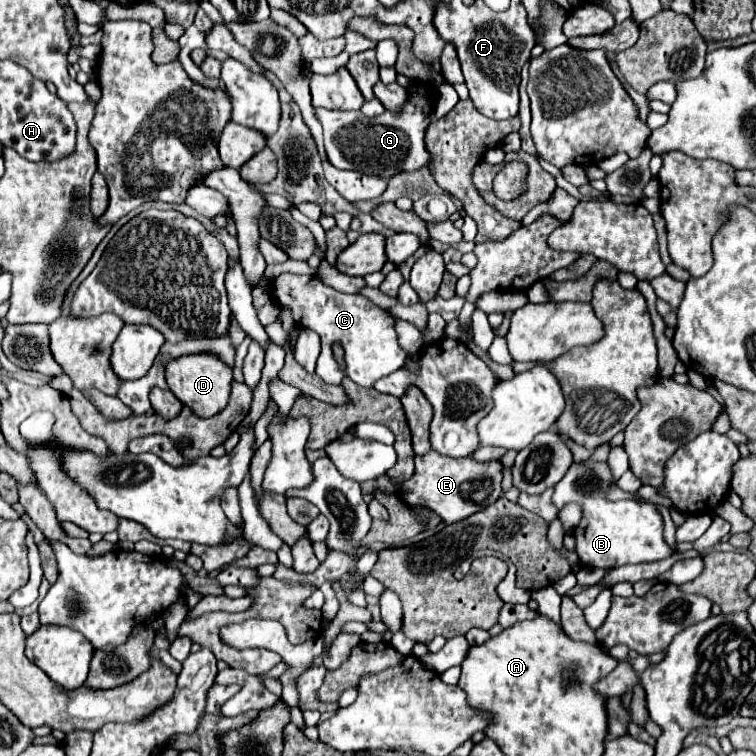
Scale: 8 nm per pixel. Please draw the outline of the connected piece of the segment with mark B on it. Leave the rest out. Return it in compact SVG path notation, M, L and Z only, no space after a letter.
M587 458L583 462L573 462L567 474L557 482L553 492L553 504L563 508L563 504L579 502L583 508L581 524L573 530L575 552L585 566L623 566L623 564L641 564L669 558L673 554L671 546L663 538L663 520L657 508L651 504L637 504L627 500L611 502L607 498L609 478L597 482L597 470L609 468L607 462L595 462Z

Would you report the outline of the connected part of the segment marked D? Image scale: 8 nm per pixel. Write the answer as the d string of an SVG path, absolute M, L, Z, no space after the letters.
M189 354L189 356L181 356L173 362L169 362L169 366L165 368L165 380L167 380L169 390L177 396L177 400L181 400L185 406L189 406L197 416L211 418L227 406L233 374L231 374L231 368L225 366L215 356Z

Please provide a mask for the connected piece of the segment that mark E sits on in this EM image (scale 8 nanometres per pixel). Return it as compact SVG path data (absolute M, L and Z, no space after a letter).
M437 452L415 456L415 474L403 482L403 498L411 506L429 506L443 522L459 522L501 496L501 460L475 462L473 458L449 458Z

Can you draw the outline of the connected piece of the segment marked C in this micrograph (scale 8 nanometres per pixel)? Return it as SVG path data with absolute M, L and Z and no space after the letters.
M281 274L273 280L273 296L277 304L285 304L293 310L293 318L299 326L315 330L321 336L321 354L319 354L319 366L315 374L329 384L341 384L341 370L333 358L331 344L341 342L345 350L345 362L347 362L347 376L363 386L373 388L373 384L399 370L405 364L405 350L397 344L397 334L393 328L393 316L369 302L367 298L359 294L341 294L329 286L325 286L315 276L295 276L295 274Z

